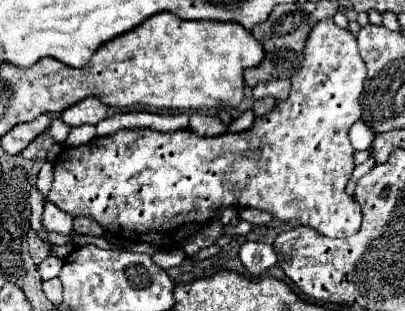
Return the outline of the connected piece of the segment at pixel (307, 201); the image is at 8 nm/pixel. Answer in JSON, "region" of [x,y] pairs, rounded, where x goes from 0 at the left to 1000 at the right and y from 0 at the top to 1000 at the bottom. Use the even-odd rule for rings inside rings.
{"region":[[[817,58],[793,64],[793,71],[783,71],[773,84],[748,174],[753,174],[753,186],[748,186],[743,219],[719,244],[719,296],[714,296],[709,322],[684,328],[679,347],[659,373],[635,379],[615,418],[560,424],[560,431],[546,431],[546,437],[506,444],[506,437],[486,437],[472,418],[388,424],[378,412],[304,412],[304,418],[289,418],[274,437],[240,437],[240,444],[230,444],[225,457],[215,457],[215,463],[205,463],[195,476],[156,476],[151,482],[151,495],[141,502],[141,514],[131,527],[136,534],[136,572],[131,572],[131,598],[126,598],[121,624],[116,624],[116,643],[126,656],[136,656],[146,675],[156,675],[156,682],[165,682],[175,695],[220,695],[220,701],[240,707],[264,740],[264,752],[304,765],[304,772],[319,772],[319,778],[388,785],[388,746],[402,746],[402,752],[432,752],[437,746],[442,759],[452,759],[452,740],[457,740],[457,772],[462,772],[462,765],[481,759],[521,707],[536,707],[546,695],[546,675],[565,669],[565,662],[580,662],[580,669],[640,669],[640,675],[669,682],[679,701],[689,701],[699,714],[738,707],[743,720],[758,720],[758,727],[788,740],[793,752],[802,752],[812,765],[872,759],[886,740],[886,727],[891,727],[891,662],[881,656],[881,643],[867,624],[852,617],[852,598],[857,598],[857,585],[867,572],[867,553],[877,540],[877,514],[872,514],[877,476],[862,457],[862,412],[896,367],[886,315],[891,315],[891,296],[896,296],[896,264],[906,251],[901,199],[896,199],[896,186],[886,174],[877,116],[862,96],[842,96]]]}

